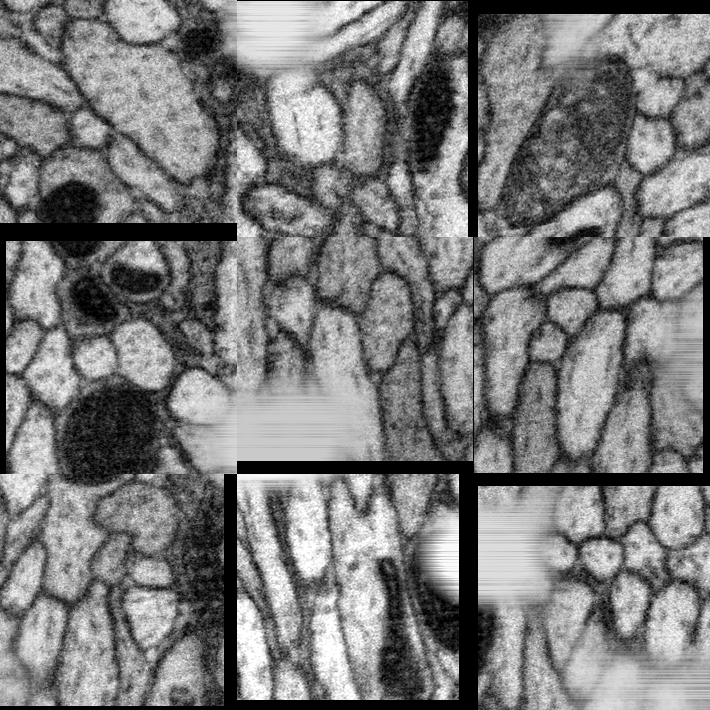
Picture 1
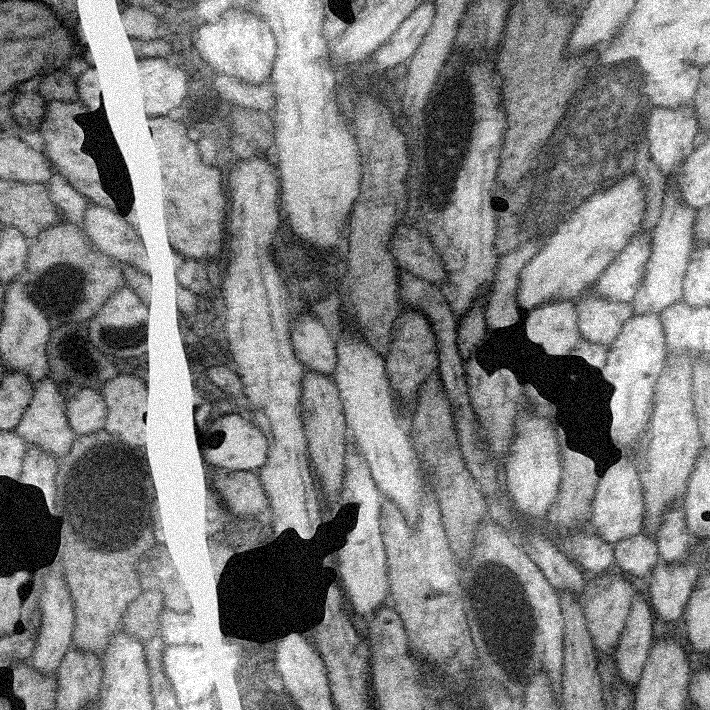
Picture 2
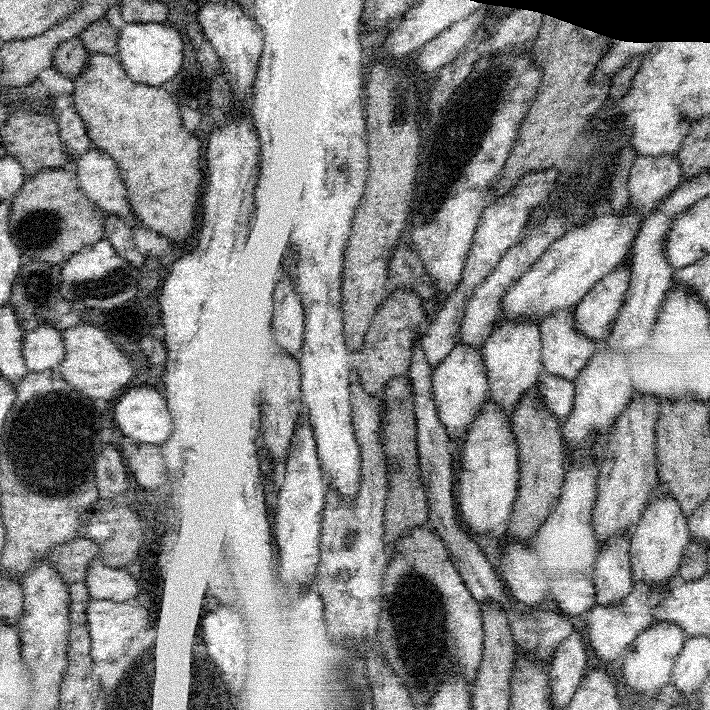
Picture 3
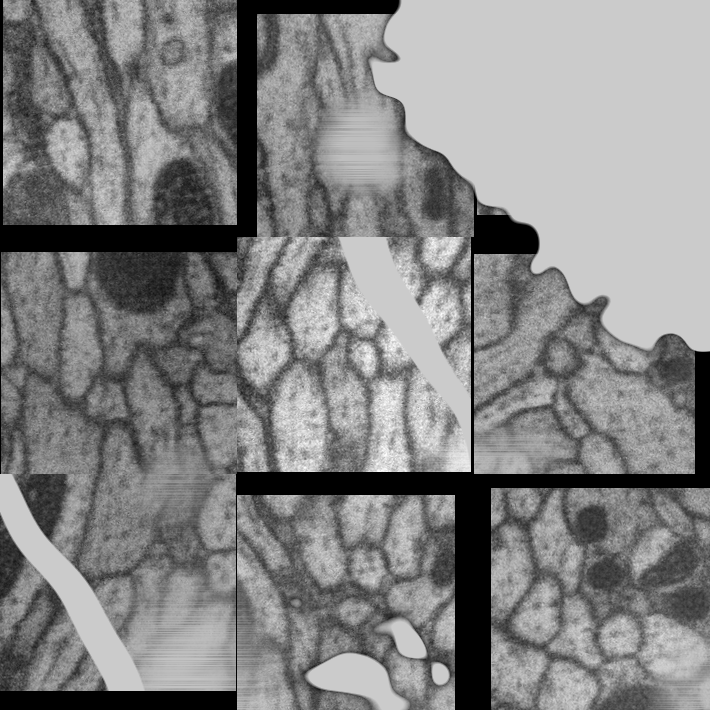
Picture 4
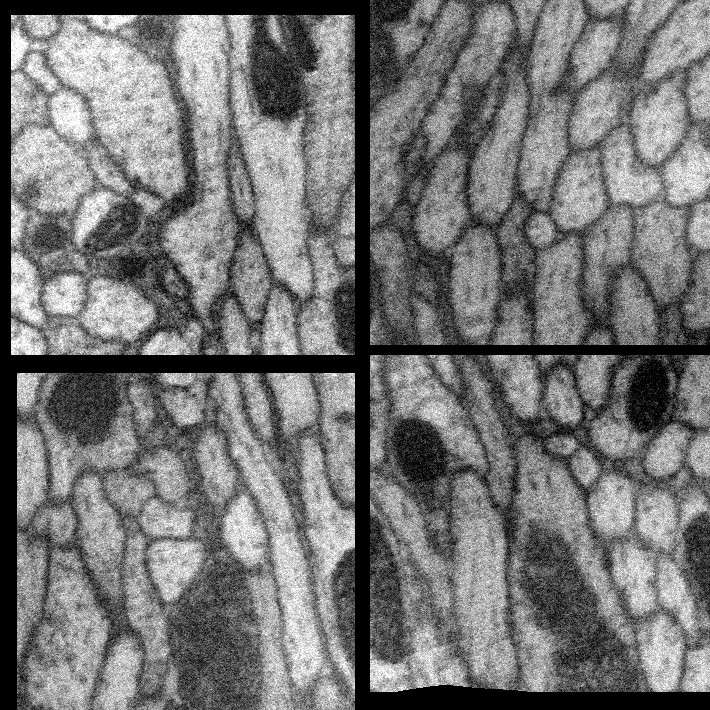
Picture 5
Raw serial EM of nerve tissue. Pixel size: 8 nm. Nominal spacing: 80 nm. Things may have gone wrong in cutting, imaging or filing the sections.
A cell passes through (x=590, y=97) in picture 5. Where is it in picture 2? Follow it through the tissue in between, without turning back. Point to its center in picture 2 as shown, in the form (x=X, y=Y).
(x=622, y=279)

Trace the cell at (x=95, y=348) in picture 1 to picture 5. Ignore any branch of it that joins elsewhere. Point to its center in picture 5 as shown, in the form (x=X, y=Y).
(x=65, y=294)

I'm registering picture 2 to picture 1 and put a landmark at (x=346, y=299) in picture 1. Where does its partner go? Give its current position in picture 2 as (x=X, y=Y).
(x=368, y=352)

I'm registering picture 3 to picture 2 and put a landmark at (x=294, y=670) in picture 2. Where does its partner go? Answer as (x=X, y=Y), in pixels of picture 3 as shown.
(x=216, y=657)

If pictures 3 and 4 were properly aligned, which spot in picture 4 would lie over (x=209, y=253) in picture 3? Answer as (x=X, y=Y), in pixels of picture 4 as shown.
(x=283, y=55)

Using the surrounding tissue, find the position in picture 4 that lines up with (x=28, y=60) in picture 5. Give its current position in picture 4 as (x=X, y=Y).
(x=561, y=395)

